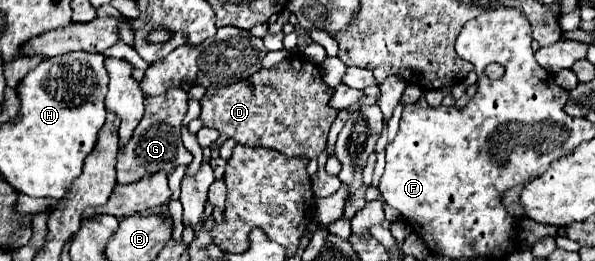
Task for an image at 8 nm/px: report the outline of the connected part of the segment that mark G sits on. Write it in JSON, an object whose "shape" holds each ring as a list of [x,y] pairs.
{"shape":[[[172,88],[162,96],[148,96],[144,100],[146,114],[136,126],[130,142],[122,146],[118,152],[118,164],[116,164],[118,184],[132,184],[132,182],[138,182],[142,176],[148,176],[154,172],[172,174],[176,166],[192,162],[192,154],[184,148],[180,140],[180,122],[186,114],[186,102],[188,102],[188,96],[182,88]]]}

